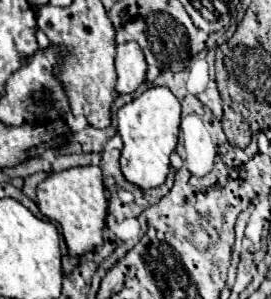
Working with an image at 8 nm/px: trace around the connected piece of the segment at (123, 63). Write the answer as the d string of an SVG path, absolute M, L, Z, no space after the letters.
M137 43L117 45L117 93L133 93L145 81L145 55Z

